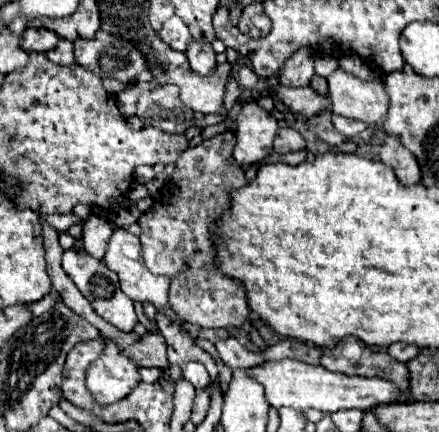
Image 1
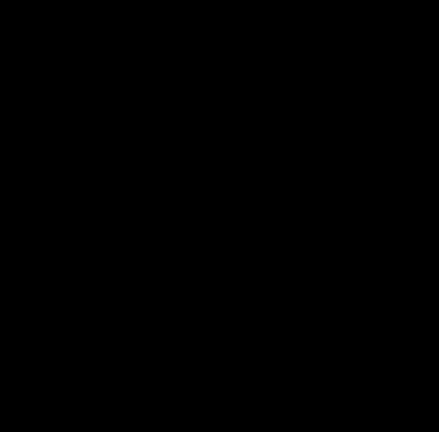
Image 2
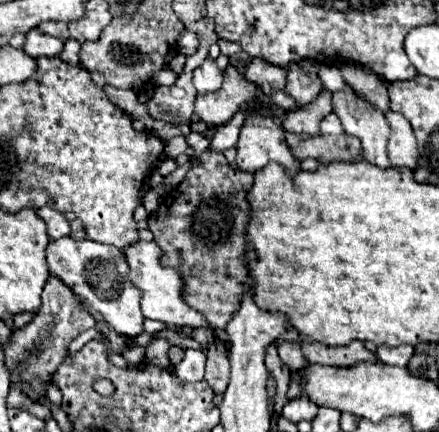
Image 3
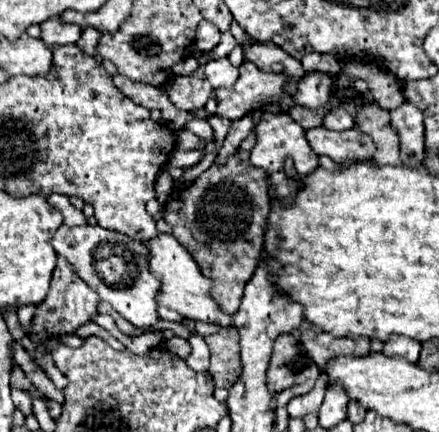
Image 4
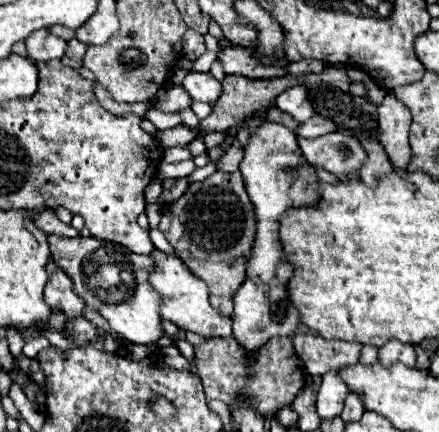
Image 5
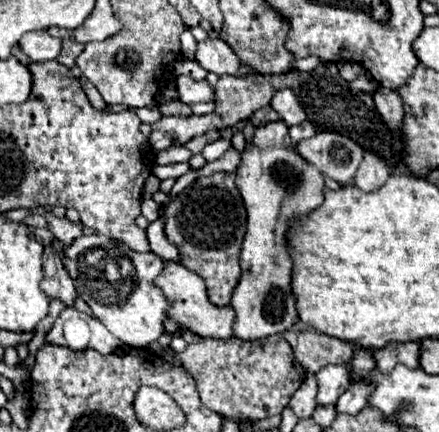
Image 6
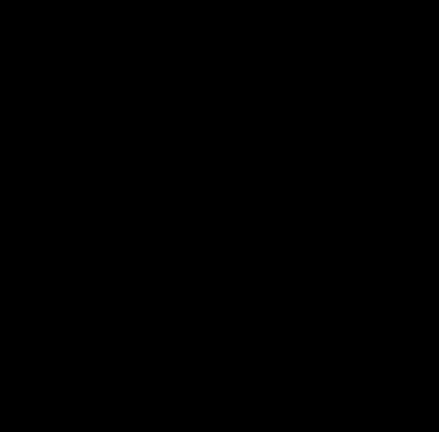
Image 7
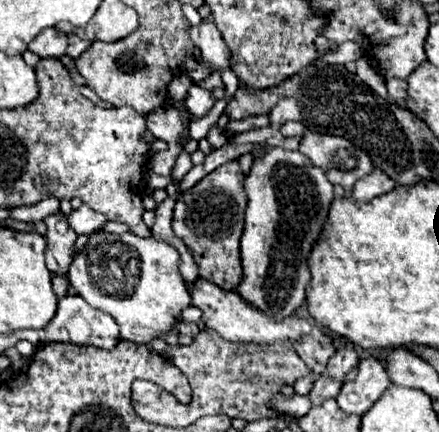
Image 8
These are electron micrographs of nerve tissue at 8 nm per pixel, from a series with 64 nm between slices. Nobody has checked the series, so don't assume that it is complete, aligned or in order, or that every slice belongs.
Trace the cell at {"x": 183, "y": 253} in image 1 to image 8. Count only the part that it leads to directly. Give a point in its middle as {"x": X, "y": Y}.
{"x": 209, "y": 218}

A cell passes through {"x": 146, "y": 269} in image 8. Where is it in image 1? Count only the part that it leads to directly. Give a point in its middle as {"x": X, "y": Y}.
{"x": 97, "y": 283}

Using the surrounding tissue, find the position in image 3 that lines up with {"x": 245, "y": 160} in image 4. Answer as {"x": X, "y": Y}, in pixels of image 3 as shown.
{"x": 233, "y": 168}

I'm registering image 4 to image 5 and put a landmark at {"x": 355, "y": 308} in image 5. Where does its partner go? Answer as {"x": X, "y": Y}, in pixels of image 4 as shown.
{"x": 363, "y": 304}

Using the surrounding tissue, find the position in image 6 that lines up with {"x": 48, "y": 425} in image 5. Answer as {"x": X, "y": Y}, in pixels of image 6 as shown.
{"x": 44, "y": 424}

